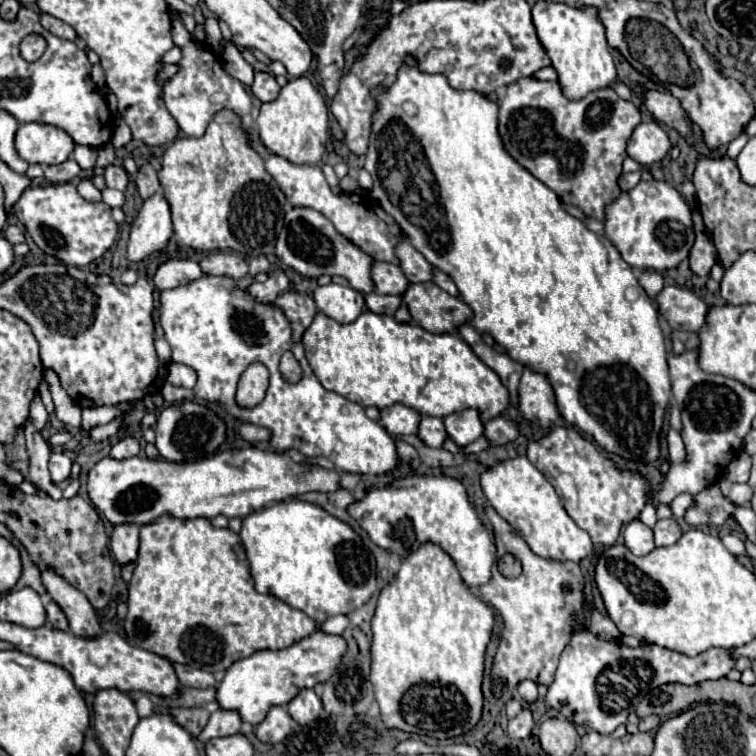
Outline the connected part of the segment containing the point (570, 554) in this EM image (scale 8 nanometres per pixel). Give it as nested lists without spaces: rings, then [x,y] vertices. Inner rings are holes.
[[[527,456],[501,460],[489,466],[481,474],[481,488],[497,514],[517,530],[517,534],[537,556],[579,562],[593,552],[593,542],[589,540],[589,534],[577,528],[577,524],[569,518],[551,482],[529,462]]]

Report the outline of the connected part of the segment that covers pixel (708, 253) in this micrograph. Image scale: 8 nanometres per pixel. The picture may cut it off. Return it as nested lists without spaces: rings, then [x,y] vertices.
[[[693,210],[693,226],[695,226],[695,244],[689,252],[689,268],[697,276],[709,276],[711,266],[717,262],[713,242],[703,228],[703,220],[699,210]]]

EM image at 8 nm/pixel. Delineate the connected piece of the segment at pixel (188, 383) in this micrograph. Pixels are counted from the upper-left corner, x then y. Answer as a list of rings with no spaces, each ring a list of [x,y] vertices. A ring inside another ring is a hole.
[[[169,364],[169,376],[167,382],[171,382],[173,386],[185,386],[185,388],[193,388],[195,386],[195,372],[193,368],[185,366],[185,364]]]

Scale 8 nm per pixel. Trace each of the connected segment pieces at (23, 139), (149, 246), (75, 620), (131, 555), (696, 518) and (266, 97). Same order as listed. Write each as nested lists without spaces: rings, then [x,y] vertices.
[[[21,124],[15,134],[15,148],[27,164],[61,164],[75,148],[73,138],[49,124]]]
[[[157,192],[155,196],[143,202],[143,208],[139,210],[133,222],[127,244],[127,260],[141,262],[153,252],[161,252],[171,236],[173,236],[171,210],[163,194]]]
[[[53,570],[43,572],[43,586],[47,588],[49,596],[61,606],[69,620],[69,630],[81,638],[95,638],[101,632],[97,614],[83,592],[67,584],[61,576]]]
[[[115,524],[111,534],[111,552],[119,564],[127,564],[137,558],[139,550],[139,526],[137,524]]]
[[[717,484],[707,486],[703,492],[699,492],[695,496],[697,504],[693,508],[687,510],[685,520],[691,526],[697,524],[725,524],[725,518],[731,518],[733,514],[733,504],[729,500],[725,500],[725,496],[721,494]]]
[[[255,72],[255,80],[251,84],[251,92],[255,98],[259,98],[261,102],[271,102],[277,98],[279,94],[279,84],[275,82],[275,78],[267,72]]]

